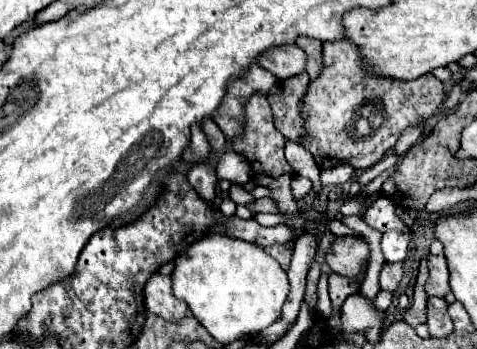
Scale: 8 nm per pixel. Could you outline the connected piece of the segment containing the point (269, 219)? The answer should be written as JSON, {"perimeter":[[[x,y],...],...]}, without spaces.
{"perimeter":[[[260,213],[254,218],[259,224],[266,227],[284,223],[284,217],[280,214]]]}

